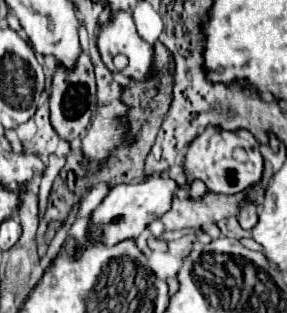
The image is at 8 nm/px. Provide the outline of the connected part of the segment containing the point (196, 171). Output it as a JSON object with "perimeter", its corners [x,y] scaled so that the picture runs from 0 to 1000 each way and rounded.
{"perimeter":[[[721,403],[714,422],[666,454],[645,498],[645,556],[652,581],[679,569],[707,575],[728,613],[826,620],[909,575],[916,505],[902,492],[902,454],[868,415],[777,415],[756,403]]]}

